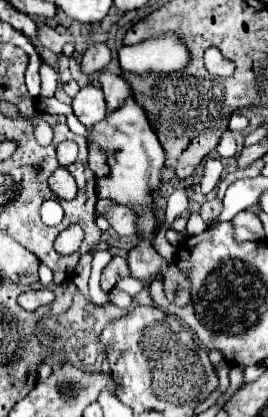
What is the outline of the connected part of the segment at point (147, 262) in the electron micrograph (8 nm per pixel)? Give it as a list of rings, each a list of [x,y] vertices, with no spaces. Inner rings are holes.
[[[138,241],[128,255],[128,265],[132,271],[132,277],[136,279],[144,279],[150,281],[154,275],[162,273],[162,267],[166,265],[166,261],[154,251],[150,241]]]

